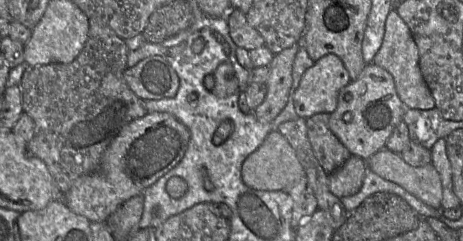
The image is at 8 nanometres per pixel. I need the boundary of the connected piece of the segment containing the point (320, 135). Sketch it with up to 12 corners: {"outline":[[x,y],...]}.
{"outline":[[328,113],[306,119],[308,139],[326,174],[351,157],[329,129]]}

